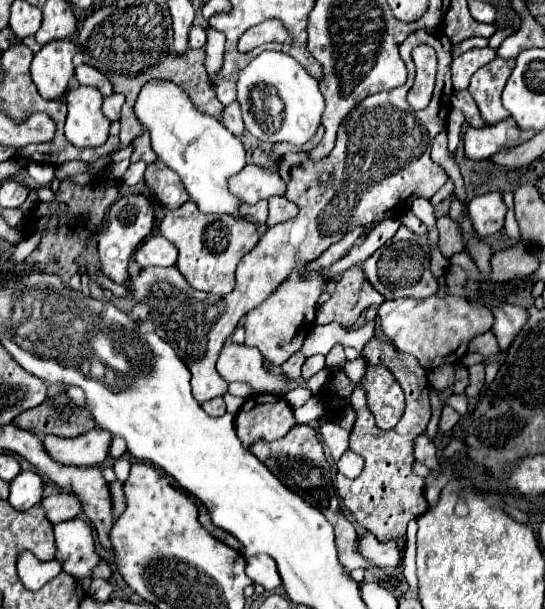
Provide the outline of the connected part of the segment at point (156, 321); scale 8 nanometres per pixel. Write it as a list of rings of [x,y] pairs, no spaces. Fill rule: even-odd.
[[[417,29],[403,41],[403,45],[399,45],[401,59],[409,71],[407,83],[403,87],[365,97],[355,109],[351,109],[339,125],[335,149],[329,157],[313,163],[309,155],[301,151],[285,153],[279,159],[279,173],[287,181],[285,197],[299,205],[301,211],[295,219],[269,227],[257,247],[241,259],[235,273],[237,283],[231,293],[219,297],[215,293],[197,291],[185,281],[177,267],[147,267],[141,269],[137,277],[129,277],[125,281],[131,297],[151,309],[151,321],[157,335],[163,337],[189,367],[193,375],[193,397],[199,403],[227,393],[227,381],[223,381],[215,369],[223,343],[235,331],[241,317],[265,301],[299,263],[315,261],[325,249],[337,243],[343,233],[381,219],[385,211],[397,207],[407,197],[415,195],[431,199],[443,187],[447,173],[431,161],[429,153],[433,139],[445,129],[447,115],[451,111],[451,47],[453,45],[443,29]],[[419,43],[427,43],[437,49],[435,87],[431,103],[423,111],[415,111],[405,103],[413,77],[411,49]],[[321,171],[331,173],[329,185],[319,185],[317,177]]]

